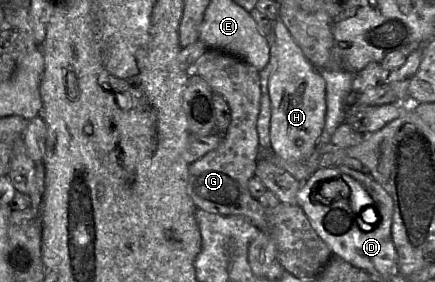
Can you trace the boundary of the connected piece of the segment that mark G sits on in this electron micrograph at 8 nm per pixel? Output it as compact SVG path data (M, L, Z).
M208 49L204 52L192 67L192 71L204 78L214 93L218 93L225 98L231 110L231 122L216 149L190 162L189 194L197 208L220 215L240 215L260 229L265 229L267 228L267 213L264 212L264 207L257 199L252 197L248 190L248 182L255 176L259 151L257 120L262 96L260 71L234 55L216 49Z

